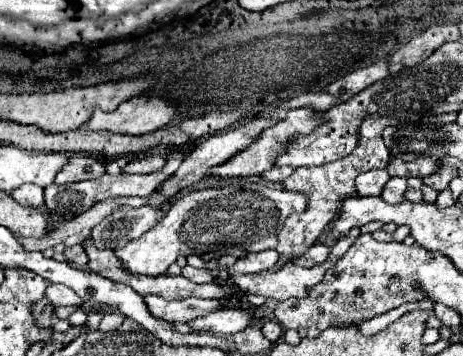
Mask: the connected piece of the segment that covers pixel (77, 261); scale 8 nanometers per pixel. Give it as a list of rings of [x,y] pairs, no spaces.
[[[83,246],[67,248],[67,250],[65,250],[65,256],[67,256],[69,264],[73,264],[75,268],[87,270],[87,254],[85,254],[85,248],[83,248]]]

